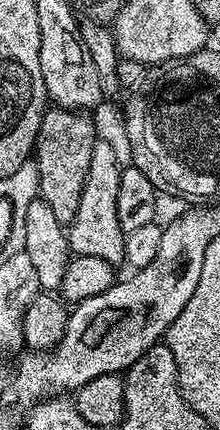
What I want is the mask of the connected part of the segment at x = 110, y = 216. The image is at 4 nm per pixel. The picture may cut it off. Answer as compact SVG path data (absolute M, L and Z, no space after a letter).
M96 139L93 158L89 158L89 174L85 178L85 190L81 190L81 203L71 224L66 225L67 247L76 256L96 256L105 262L119 266L124 263L125 242L121 222L117 222L117 190L121 187L124 165L109 141Z

